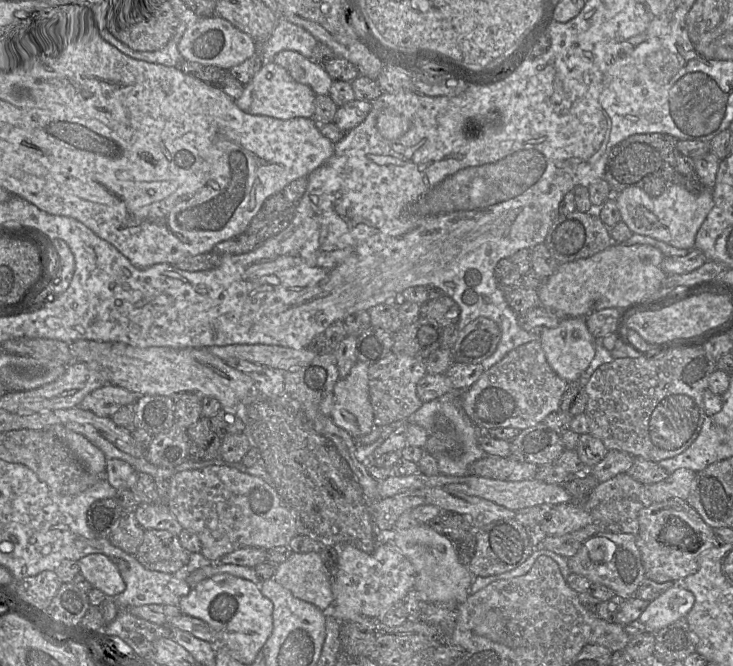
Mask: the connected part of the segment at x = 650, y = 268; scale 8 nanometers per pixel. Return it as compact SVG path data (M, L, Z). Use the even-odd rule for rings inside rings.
M613 243L608 248L585 259L560 264L537 289L541 306L563 317L585 318L589 314L649 299L667 275L661 269L663 253L648 244L626 246Z

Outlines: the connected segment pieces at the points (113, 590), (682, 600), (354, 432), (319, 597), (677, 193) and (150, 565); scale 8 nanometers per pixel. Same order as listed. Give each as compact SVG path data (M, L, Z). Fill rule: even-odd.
M93 553L79 560L80 573L107 597L122 593L126 584L117 565L105 554Z
M676 583L651 601L639 620L644 624L647 633L656 634L662 628L686 617L694 602L692 592L684 588L681 583Z
M357 361L349 374L340 378L333 389L335 405L330 417L338 427L351 434L356 444L358 438L370 433L374 427L374 410L370 401L368 384L369 366L362 361Z
M293 553L287 561L278 565L274 580L295 597L323 612L331 610L334 601L332 579L320 553Z
M669 184L658 197L649 196L642 187L628 187L614 193L621 220L636 234L649 236L680 249L695 248L696 234L714 206L712 189L692 193L680 184Z
M145 530L143 541L135 556L137 560L148 570L175 573L187 565L190 560L190 552L180 543L179 537L167 530Z

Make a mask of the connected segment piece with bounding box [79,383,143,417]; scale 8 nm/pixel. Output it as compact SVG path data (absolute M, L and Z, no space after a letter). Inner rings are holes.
M109 383L85 396L79 407L101 417L111 417L122 406L135 404L139 396L143 395Z

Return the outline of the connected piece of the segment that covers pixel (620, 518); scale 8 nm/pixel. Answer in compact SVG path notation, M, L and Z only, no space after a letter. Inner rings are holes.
M620 473L599 483L582 507L591 515L593 523L602 525L607 532L637 536L639 531L638 514L651 504L651 499L646 495L646 486L634 480L628 473Z

